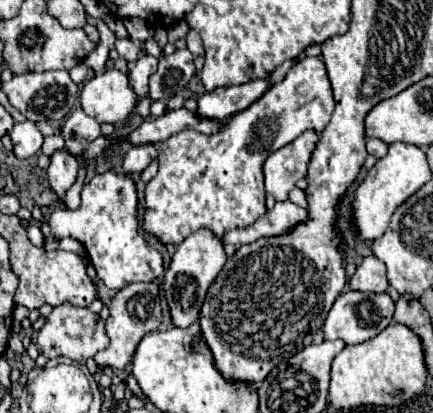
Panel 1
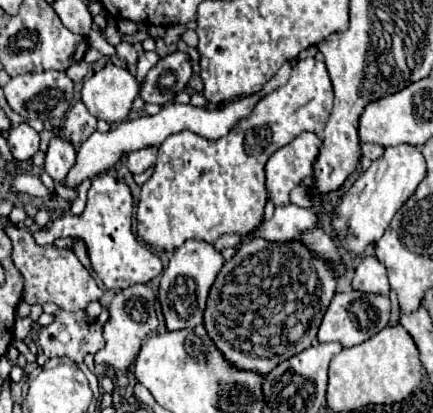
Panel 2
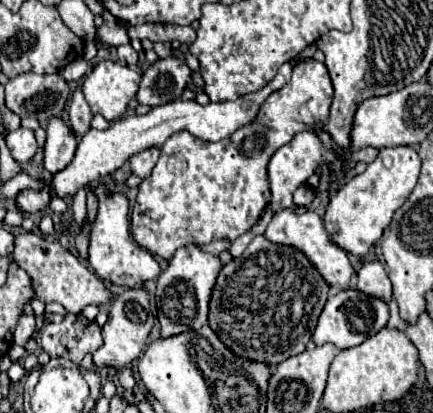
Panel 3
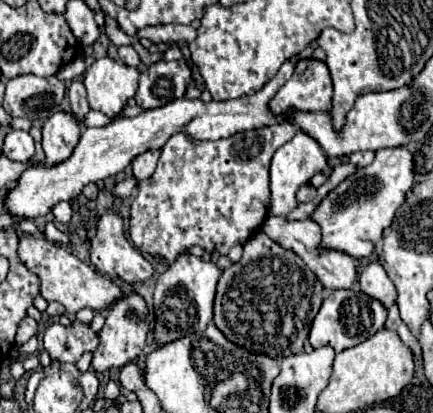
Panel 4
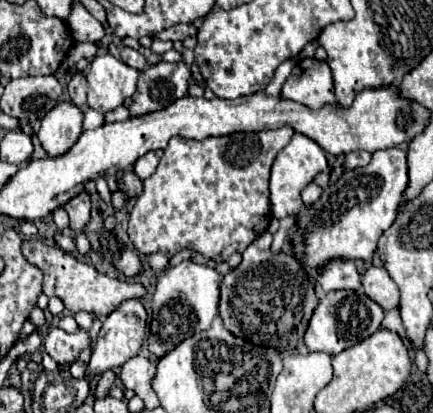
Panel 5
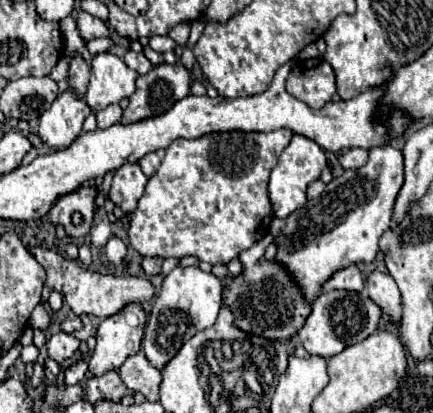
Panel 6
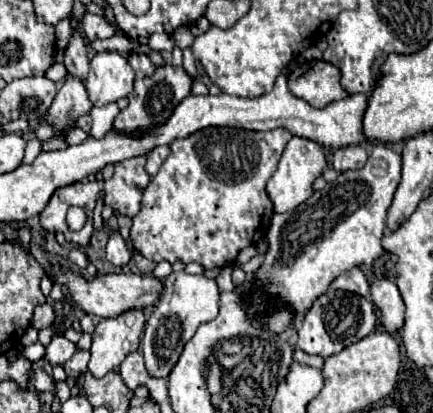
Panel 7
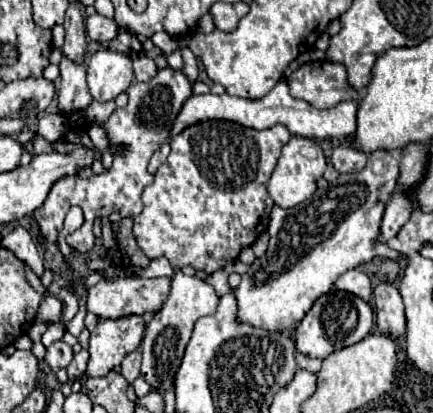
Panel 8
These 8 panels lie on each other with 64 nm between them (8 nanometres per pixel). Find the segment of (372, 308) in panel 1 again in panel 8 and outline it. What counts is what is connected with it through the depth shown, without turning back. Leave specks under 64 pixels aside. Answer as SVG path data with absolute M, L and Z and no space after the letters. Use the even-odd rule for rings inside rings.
M332 288L328 294L320 296L314 302L310 312L296 326L296 332L294 332L296 348L298 348L298 352L302 352L310 358L326 358L328 354L344 348L344 346L352 346L352 344L360 342L364 336L368 336L368 332L372 330L372 320L374 320L374 312L368 302L364 302L362 298L358 298L354 294Z

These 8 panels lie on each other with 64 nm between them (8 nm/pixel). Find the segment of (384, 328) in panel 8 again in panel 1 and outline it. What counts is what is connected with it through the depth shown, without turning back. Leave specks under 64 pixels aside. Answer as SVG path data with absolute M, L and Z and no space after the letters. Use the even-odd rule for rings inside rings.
M366 256L350 278L350 288L360 292L386 292L386 266L376 256Z

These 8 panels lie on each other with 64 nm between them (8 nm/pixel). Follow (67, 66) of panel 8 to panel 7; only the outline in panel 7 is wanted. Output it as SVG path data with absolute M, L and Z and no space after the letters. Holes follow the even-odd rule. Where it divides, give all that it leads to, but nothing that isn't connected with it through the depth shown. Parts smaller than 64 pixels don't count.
M66 74L64 86L58 90L48 114L46 122L58 128L58 136L66 136L70 128L74 128L74 118L88 114L92 108L92 102L88 100L88 92L84 86L84 80L78 76Z

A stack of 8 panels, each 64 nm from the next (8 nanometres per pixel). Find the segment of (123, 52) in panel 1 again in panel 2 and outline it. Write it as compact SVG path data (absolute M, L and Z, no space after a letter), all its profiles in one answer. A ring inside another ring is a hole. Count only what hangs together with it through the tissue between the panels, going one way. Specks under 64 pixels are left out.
M122 42L116 46L116 54L120 56L120 59L124 60L128 66L134 66L138 62L138 53L132 44L128 42Z

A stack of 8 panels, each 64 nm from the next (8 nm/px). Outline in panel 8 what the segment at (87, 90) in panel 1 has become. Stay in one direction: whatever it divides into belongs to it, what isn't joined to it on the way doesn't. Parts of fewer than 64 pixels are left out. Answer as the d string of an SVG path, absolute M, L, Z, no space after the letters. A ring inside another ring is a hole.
M100 50L88 60L88 88L94 100L114 100L134 80L132 60L114 50Z

